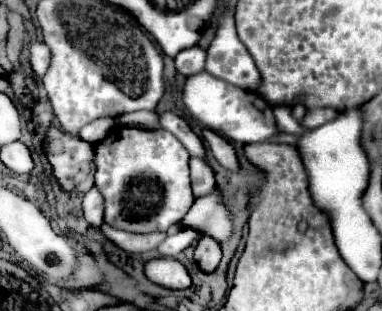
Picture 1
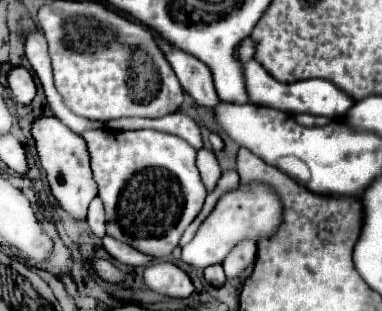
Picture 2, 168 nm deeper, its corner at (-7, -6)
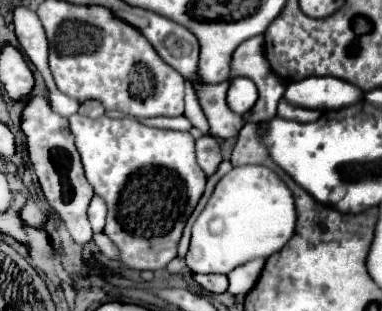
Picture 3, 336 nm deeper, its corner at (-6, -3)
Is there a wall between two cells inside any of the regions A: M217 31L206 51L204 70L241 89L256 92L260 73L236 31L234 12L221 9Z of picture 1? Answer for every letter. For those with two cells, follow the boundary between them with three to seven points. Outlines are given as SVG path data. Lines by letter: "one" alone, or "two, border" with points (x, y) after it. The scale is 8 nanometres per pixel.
A: one

